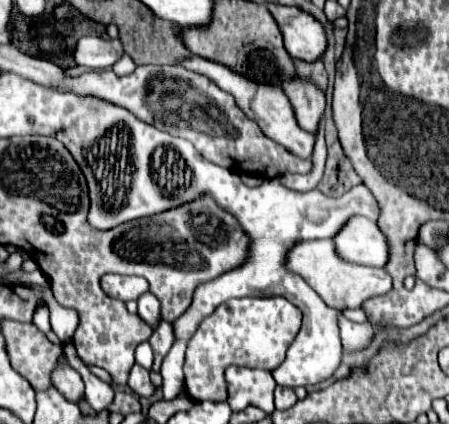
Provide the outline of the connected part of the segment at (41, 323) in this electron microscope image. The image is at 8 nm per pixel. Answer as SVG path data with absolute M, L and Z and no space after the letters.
M41 306L41 310L37 310L37 314L33 316L33 324L41 332L49 332L51 330L51 326L49 326L49 308L47 306Z

